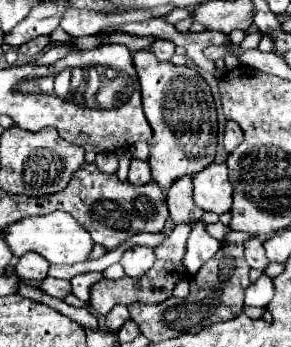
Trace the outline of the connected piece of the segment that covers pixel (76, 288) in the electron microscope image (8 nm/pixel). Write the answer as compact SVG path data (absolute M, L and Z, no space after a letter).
M85 272L71 279L73 294L80 300L88 303L91 296L91 284L97 284L103 278L100 272Z

